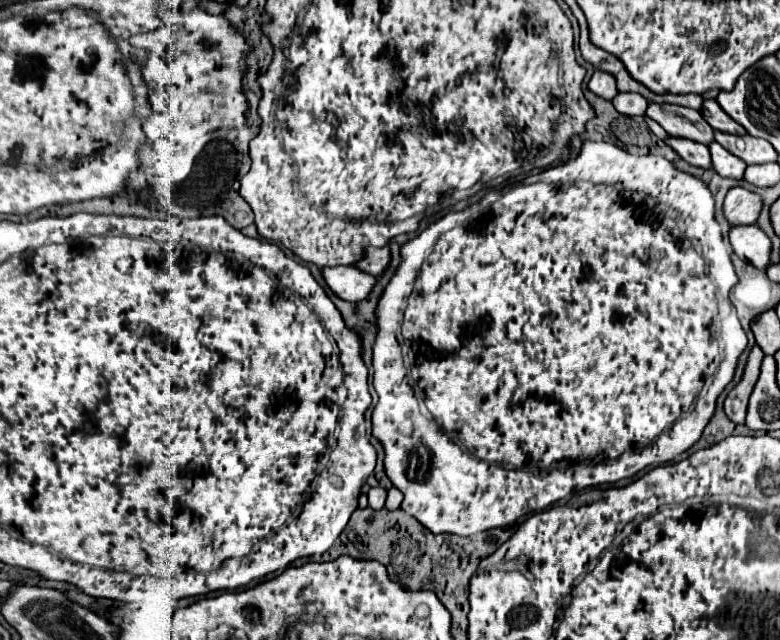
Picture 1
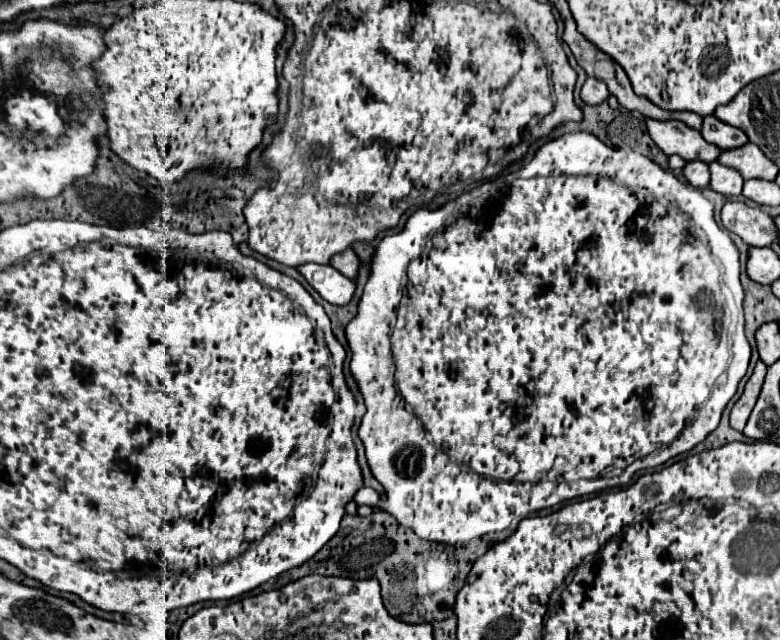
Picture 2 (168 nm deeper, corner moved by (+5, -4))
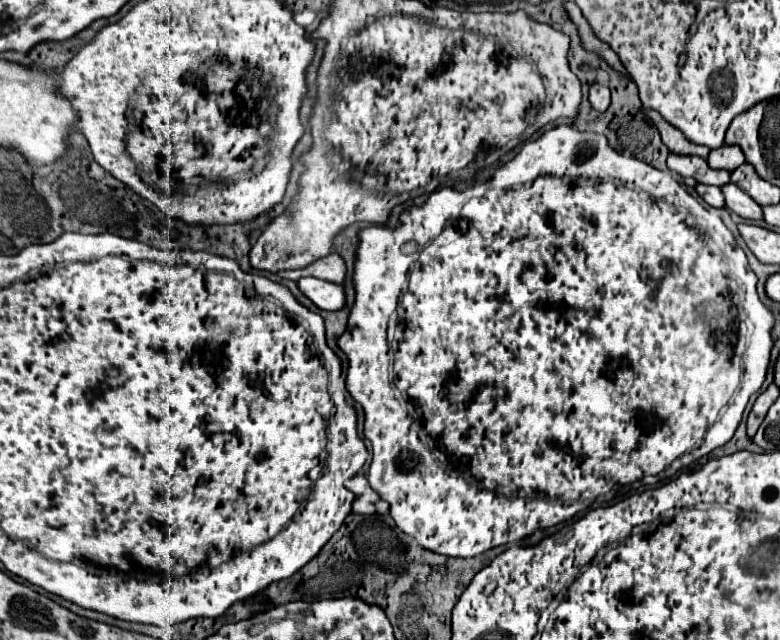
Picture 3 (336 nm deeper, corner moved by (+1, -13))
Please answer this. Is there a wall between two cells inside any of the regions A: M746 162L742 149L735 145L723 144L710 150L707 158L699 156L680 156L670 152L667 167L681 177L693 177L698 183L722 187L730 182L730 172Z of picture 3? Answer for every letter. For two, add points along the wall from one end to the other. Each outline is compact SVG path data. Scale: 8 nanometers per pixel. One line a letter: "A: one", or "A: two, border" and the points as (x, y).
A: two, border (706, 158), (706, 162), (710, 167), (730, 171)

